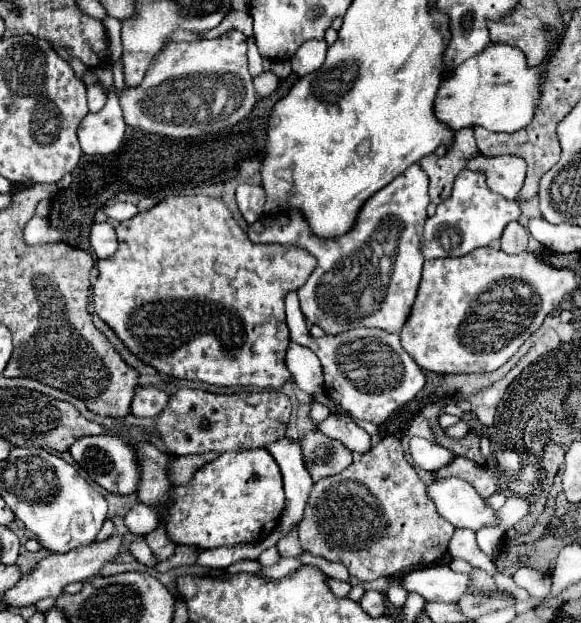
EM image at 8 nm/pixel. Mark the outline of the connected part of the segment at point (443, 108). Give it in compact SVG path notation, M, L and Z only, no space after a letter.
M547 29L545 35L549 39L549 53L537 67L529 67L525 63L523 51L507 43L501 45L489 43L481 53L467 59L463 65L459 65L441 81L441 87L435 97L435 115L443 123L451 125L453 131L461 127L481 125L487 131L511 133L527 127L535 117L541 99L541 87L545 81L547 63L561 49L565 37L563 31L555 29Z

